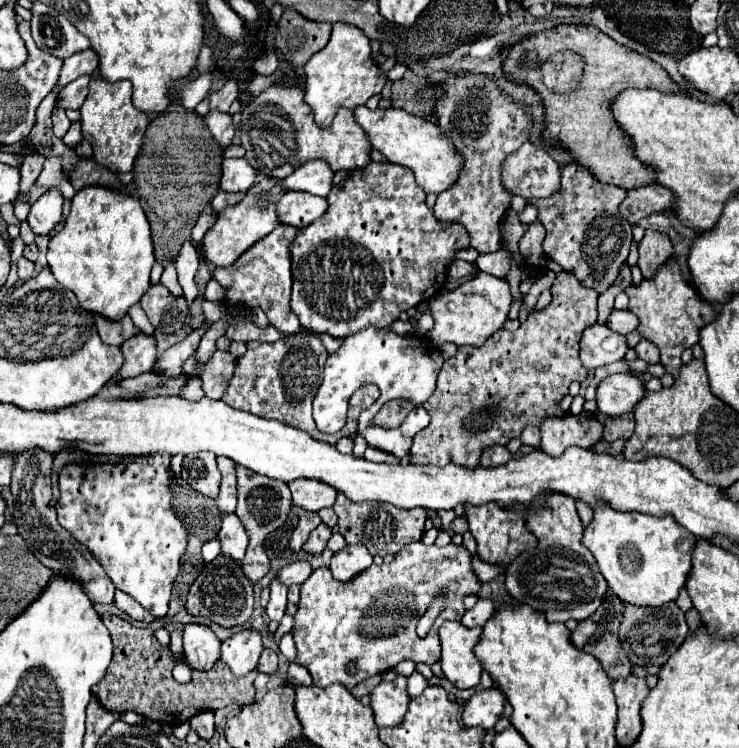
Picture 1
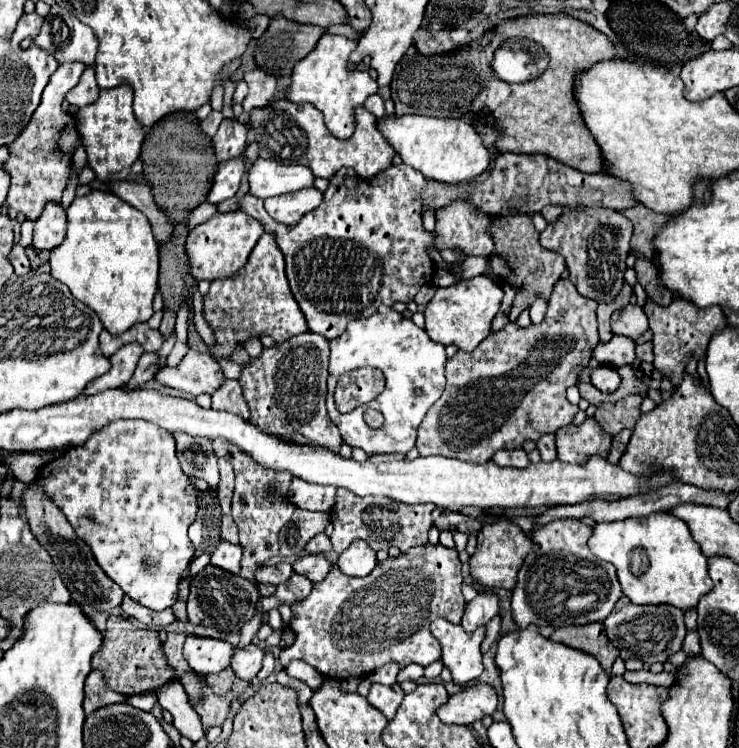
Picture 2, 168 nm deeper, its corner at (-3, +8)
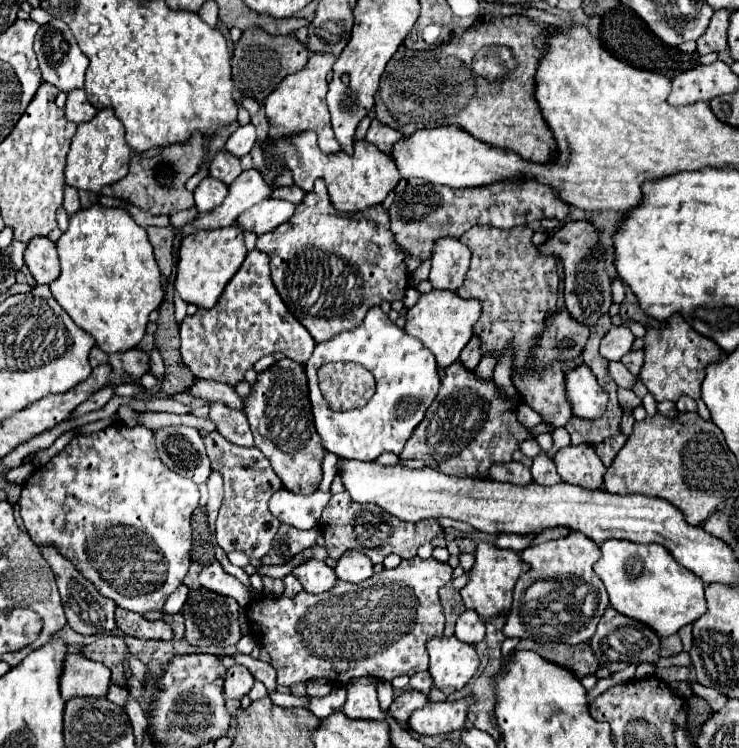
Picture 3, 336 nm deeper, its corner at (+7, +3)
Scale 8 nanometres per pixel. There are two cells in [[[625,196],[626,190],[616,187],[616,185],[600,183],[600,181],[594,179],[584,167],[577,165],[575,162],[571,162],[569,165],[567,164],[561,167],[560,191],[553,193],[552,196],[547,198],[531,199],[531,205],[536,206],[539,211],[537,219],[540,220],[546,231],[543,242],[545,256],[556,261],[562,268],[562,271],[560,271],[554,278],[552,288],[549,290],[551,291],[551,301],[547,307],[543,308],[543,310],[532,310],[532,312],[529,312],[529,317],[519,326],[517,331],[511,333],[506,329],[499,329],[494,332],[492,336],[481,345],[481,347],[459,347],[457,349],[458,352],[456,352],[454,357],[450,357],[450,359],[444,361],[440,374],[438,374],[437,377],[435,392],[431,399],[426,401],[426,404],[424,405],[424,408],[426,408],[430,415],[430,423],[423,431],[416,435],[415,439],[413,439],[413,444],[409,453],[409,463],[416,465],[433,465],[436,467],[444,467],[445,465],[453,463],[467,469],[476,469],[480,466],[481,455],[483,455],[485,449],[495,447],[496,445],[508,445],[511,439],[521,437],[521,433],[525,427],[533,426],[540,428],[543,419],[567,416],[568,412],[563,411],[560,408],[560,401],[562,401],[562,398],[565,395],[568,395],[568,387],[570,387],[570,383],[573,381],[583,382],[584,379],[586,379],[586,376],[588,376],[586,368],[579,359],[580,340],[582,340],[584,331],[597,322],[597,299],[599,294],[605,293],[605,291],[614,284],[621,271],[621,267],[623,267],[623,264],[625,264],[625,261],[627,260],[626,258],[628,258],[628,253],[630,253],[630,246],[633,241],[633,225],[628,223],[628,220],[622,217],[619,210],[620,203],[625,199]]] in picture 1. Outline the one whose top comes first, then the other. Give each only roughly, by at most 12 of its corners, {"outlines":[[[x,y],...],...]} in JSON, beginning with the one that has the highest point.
{"outlines":[[[582,166],[531,199],[545,256],[599,294],[630,253],[626,190]],[[563,270],[444,361],[409,463],[476,469],[567,416],[599,293]]]}

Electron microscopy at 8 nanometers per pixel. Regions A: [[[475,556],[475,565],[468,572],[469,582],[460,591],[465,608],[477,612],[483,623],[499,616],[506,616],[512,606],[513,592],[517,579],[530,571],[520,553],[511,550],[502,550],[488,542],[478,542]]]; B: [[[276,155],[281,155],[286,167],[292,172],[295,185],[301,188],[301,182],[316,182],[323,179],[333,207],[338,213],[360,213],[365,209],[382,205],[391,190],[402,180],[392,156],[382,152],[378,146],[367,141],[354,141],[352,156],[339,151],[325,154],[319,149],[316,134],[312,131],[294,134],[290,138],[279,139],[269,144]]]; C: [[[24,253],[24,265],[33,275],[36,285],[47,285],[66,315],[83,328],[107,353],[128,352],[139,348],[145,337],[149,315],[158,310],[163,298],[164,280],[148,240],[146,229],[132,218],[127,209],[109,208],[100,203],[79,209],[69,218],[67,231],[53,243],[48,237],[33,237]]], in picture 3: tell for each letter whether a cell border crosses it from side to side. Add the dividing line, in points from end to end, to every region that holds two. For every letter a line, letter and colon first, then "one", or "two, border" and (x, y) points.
A: one
B: one
C: two, border (56, 243), (59, 275), (49, 286)

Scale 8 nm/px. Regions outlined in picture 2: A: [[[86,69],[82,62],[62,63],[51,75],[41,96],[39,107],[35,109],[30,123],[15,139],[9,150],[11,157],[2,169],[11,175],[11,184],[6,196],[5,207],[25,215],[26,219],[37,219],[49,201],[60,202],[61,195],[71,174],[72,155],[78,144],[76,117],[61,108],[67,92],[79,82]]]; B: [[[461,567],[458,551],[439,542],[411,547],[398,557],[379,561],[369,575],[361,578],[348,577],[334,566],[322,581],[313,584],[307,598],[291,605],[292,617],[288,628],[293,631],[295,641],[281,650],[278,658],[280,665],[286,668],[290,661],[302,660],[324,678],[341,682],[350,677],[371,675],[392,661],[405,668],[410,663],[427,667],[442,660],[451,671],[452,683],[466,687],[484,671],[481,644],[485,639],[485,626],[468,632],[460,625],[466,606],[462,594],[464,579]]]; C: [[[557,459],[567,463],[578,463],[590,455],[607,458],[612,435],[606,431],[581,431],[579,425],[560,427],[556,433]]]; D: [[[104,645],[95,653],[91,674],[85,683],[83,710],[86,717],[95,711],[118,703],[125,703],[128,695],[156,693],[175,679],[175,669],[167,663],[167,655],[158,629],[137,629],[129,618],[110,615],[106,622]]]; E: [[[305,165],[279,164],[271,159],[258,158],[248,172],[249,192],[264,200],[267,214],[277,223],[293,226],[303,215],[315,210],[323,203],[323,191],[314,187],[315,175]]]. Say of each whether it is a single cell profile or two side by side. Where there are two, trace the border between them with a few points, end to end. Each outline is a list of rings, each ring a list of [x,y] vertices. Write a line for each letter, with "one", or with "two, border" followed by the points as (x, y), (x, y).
A: one
B: two, border (459, 624), (443, 617), (437, 617), (430, 624), (429, 631), (439, 643), (440, 659)
C: one
D: two, border (92, 669), (95, 668), (102, 673), (102, 679), (108, 688), (127, 695)
E: two, border (313, 187), (303, 187), (299, 190), (270, 196), (264, 200)

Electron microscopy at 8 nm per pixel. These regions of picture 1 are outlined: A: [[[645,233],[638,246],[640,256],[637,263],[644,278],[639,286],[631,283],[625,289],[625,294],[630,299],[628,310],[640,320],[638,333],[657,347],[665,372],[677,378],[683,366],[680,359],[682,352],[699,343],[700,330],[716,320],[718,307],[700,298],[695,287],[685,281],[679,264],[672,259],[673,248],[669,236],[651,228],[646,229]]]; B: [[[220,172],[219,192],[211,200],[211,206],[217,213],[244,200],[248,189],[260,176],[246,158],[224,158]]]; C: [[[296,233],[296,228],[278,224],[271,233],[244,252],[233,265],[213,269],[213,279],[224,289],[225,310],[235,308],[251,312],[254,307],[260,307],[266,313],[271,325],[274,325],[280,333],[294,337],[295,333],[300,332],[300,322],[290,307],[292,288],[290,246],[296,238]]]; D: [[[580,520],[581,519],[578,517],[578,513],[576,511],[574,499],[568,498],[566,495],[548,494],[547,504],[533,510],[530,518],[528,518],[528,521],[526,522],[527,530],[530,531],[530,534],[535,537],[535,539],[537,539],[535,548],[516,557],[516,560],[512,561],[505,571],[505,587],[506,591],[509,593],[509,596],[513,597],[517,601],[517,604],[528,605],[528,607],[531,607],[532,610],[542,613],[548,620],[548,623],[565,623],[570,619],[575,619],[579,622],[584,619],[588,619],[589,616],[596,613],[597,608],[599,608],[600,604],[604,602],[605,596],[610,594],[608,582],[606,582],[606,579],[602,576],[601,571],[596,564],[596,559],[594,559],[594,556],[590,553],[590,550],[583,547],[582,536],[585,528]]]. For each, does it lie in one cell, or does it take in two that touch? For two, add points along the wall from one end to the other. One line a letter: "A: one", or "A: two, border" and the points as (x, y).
A: two, border (671, 259), (650, 279), (643, 280)
B: two, border (219, 191), (233, 192), (246, 191)
C: one
D: one

